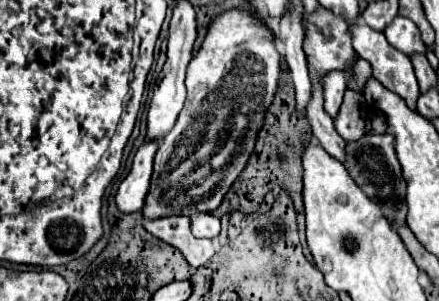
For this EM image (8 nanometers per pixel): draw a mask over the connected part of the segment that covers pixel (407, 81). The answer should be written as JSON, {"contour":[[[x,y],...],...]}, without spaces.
{"contour":[[[353,25],[349,27],[351,31],[351,39],[353,39],[353,49],[359,53],[359,57],[367,59],[371,65],[373,65],[373,77],[377,81],[381,81],[389,91],[397,93],[399,97],[405,99],[405,103],[415,109],[415,101],[419,99],[419,85],[417,85],[417,79],[415,79],[415,73],[413,73],[413,65],[411,65],[411,59],[405,55],[405,53],[399,53],[395,51],[389,43],[387,43],[387,37],[381,33],[381,31],[375,31],[367,25]]]}

